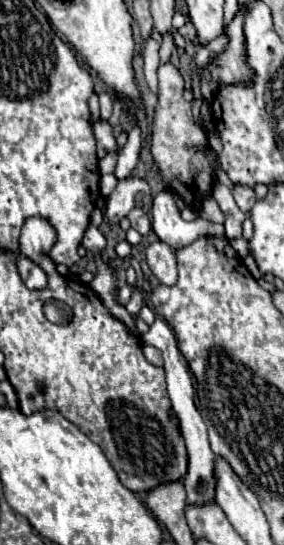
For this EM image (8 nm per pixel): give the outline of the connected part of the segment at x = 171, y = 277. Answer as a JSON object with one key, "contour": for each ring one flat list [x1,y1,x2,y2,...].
{"contour":[[156,240,146,248,146,260,154,276,162,284,176,284,176,254,166,246,166,242]]}

